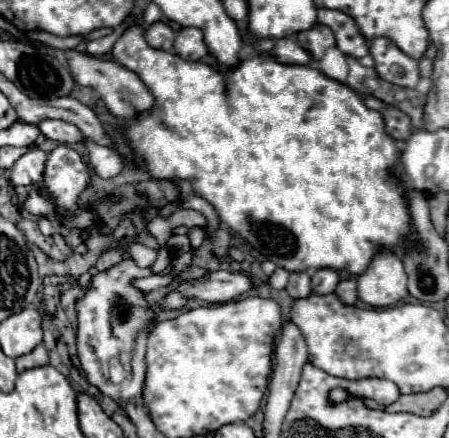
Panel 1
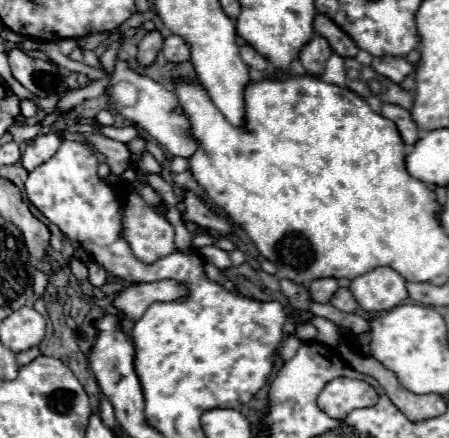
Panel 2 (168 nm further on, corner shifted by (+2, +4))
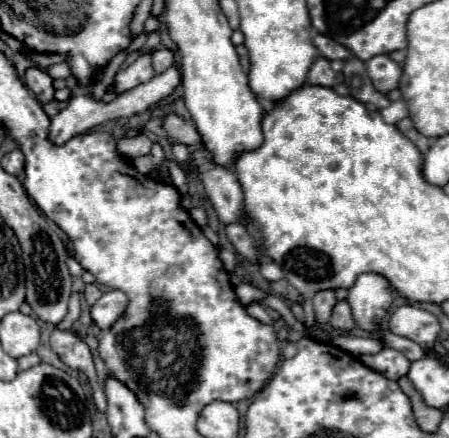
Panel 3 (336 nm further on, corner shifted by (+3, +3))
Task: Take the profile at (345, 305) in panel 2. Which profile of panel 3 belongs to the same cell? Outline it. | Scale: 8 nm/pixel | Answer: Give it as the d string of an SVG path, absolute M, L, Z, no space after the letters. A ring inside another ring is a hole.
M337 301L337 305L333 307L333 315L331 315L331 325L335 329L353 329L355 321L351 315L351 307L347 301Z

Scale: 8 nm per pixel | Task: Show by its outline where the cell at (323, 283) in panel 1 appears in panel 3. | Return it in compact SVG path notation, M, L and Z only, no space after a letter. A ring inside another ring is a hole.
M325 289L325 291L319 291L313 295L313 309L315 309L315 317L317 317L317 323L325 325L331 317L331 309L333 305L337 303L335 299L335 291L333 289Z

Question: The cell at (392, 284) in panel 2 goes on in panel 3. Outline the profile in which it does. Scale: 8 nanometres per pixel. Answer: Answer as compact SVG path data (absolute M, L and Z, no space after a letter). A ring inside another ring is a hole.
M377 273L359 275L347 295L355 323L361 329L375 331L377 321L381 321L387 315L395 295L397 295L395 289L383 275Z

